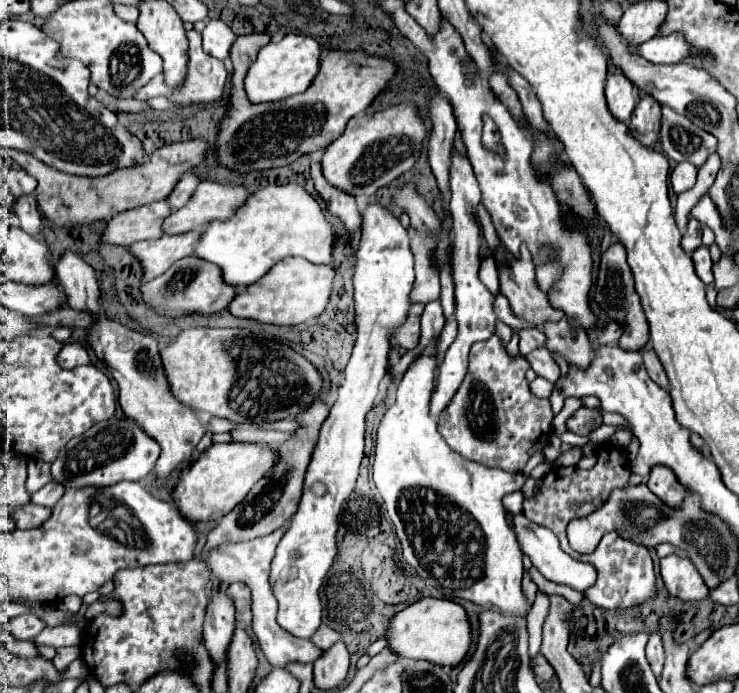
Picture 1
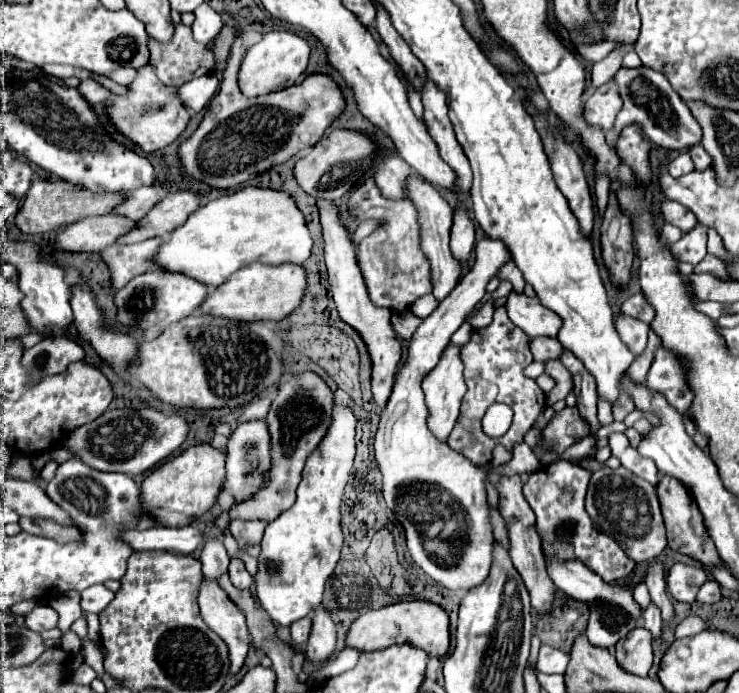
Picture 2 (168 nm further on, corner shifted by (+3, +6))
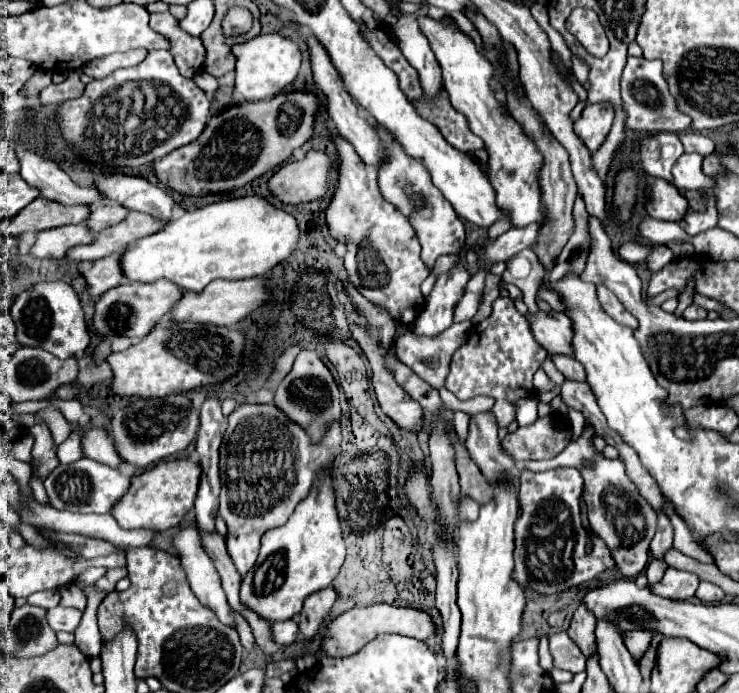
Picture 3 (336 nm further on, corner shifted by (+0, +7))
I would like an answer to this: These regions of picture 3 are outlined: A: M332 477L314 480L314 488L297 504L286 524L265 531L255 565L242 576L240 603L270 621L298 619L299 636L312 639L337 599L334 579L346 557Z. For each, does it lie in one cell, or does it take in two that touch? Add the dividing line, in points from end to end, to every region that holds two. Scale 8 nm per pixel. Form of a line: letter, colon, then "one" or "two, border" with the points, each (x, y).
A: two, border (332, 582), (313, 591), (303, 601), (298, 618)

